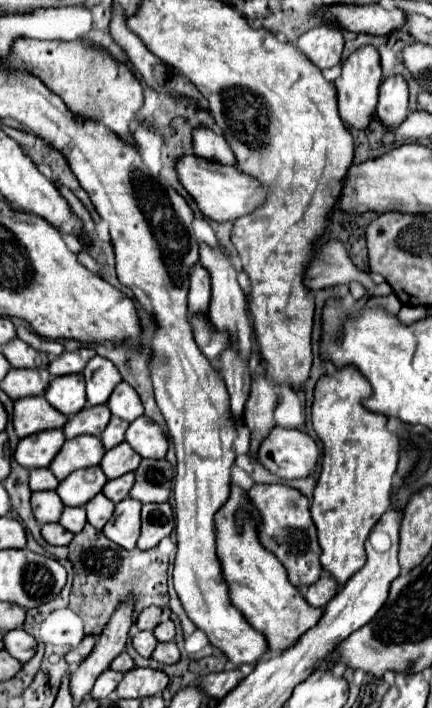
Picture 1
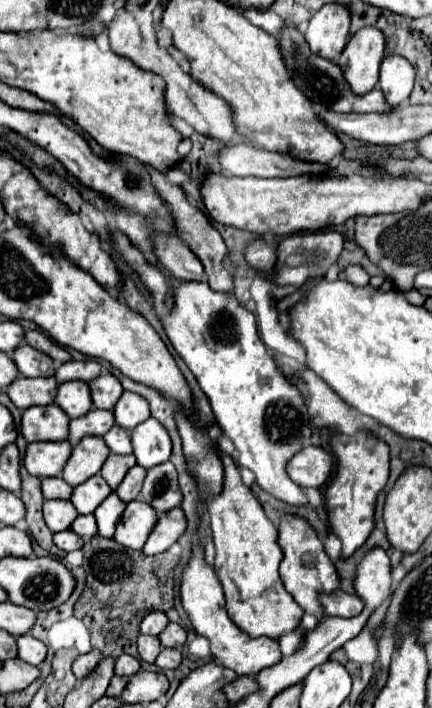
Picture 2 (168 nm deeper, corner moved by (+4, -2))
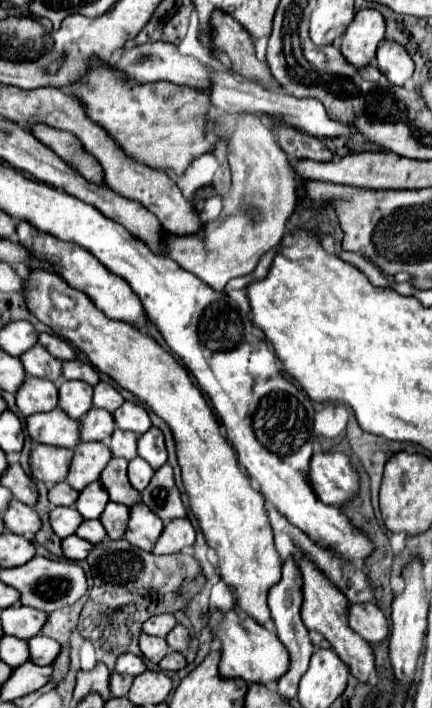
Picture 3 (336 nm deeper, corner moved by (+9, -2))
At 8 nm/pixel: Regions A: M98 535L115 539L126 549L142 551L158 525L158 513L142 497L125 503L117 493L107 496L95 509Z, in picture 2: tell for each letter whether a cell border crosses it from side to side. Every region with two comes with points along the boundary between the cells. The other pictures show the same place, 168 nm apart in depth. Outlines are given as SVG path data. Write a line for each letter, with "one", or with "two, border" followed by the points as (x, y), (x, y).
A: two, border (127, 503), (116, 525), (113, 538)

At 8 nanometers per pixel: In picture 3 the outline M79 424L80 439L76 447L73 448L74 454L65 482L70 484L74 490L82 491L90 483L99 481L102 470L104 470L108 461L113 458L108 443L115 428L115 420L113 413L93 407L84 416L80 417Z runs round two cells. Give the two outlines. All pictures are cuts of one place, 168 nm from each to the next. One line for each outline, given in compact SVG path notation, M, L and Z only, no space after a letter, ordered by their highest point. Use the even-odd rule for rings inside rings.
M96 407L81 416L79 424L79 441L83 442L100 441L108 444L115 428L113 413Z
M79 441L73 452L65 482L77 491L82 491L94 481L99 481L102 470L113 458L109 445L100 441Z

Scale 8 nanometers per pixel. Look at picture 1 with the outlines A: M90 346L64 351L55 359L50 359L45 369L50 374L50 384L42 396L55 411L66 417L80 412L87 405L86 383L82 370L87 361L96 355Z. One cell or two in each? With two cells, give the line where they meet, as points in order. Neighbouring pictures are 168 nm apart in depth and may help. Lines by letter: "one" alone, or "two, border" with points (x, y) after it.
A: two, border (81, 372), (57, 375), (50, 379)

